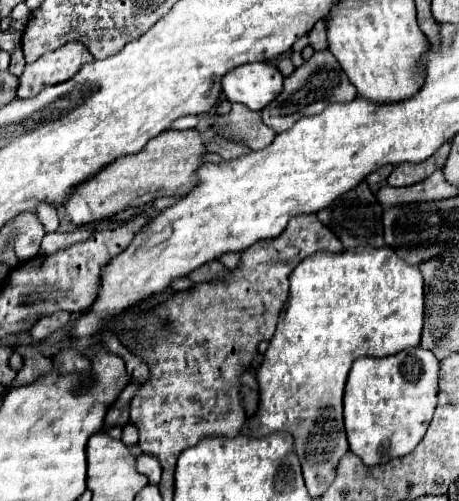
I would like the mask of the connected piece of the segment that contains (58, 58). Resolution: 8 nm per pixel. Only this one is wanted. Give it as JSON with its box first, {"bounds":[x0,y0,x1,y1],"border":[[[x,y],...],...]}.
{"bounds":[17,41,93,99],"border":[[[71,41],[59,47],[57,51],[45,53],[35,63],[25,65],[25,71],[19,77],[17,97],[21,99],[35,97],[43,87],[71,79],[81,69],[81,65],[91,61],[93,61],[91,53],[79,41]]]}

